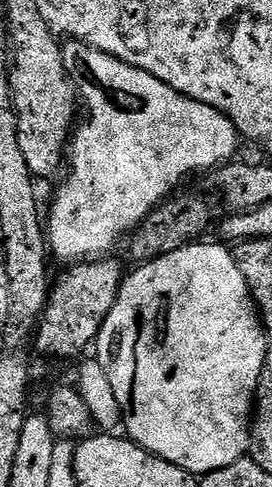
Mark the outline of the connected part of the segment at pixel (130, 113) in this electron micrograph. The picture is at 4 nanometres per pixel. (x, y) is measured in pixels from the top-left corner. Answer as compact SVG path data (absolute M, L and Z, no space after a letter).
M68 39L62 45L64 57L69 58L69 72L77 81L81 104L87 107L87 117L78 121L69 141L71 177L59 188L51 204L51 217L45 220L45 231L52 257L66 262L82 262L103 258L119 239L139 227L153 209L176 191L182 180L194 172L207 172L236 159L241 137L235 123L225 114L197 102L161 82L145 70L126 64L116 56L103 52L82 40Z

